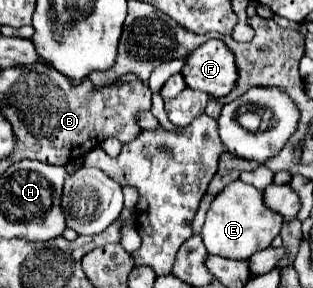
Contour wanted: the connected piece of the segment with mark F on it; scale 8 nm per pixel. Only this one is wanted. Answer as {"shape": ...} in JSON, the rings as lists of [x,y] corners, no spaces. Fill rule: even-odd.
{"shape":[[[210,39],[186,57],[182,75],[190,89],[226,97],[238,81],[236,57],[222,39]]]}

